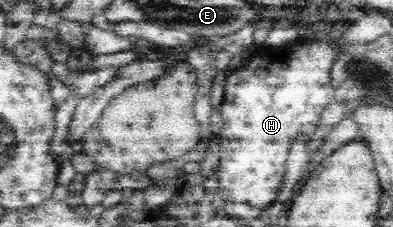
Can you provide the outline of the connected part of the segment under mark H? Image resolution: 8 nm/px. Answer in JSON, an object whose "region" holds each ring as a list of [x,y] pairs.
{"region":[[[303,38],[277,47],[263,44],[245,66],[228,75],[220,105],[223,128],[216,135],[219,139],[220,162],[215,176],[219,186],[210,193],[211,197],[216,194],[224,200],[244,202],[263,211],[277,200],[286,176],[291,141],[299,133],[313,134],[323,110],[335,101],[330,80],[335,55],[334,43],[332,40],[326,42],[326,39],[308,42]]]}

